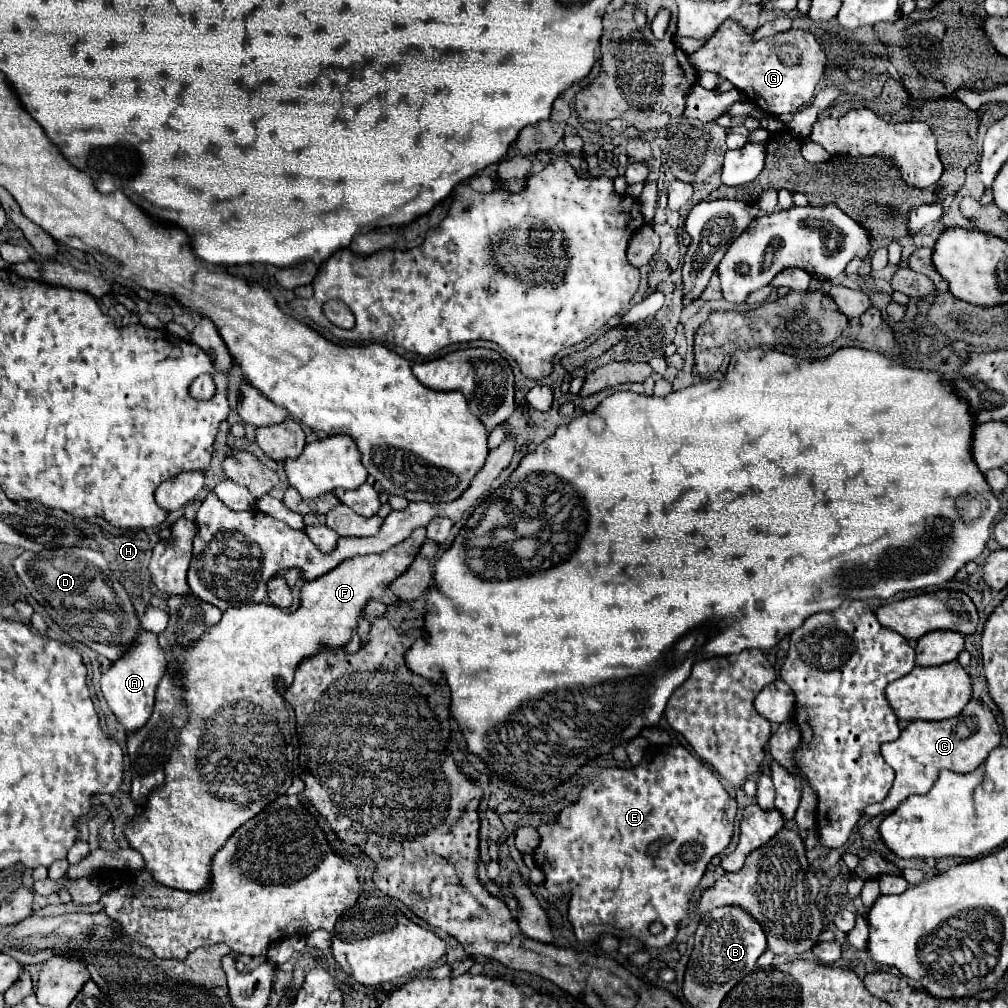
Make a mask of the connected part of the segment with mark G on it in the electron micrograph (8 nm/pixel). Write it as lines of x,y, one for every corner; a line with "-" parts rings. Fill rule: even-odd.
731,19
717,29
705,47
689,55
689,59
699,73
715,71
721,79
727,79
741,89
751,103
775,117
797,113
801,105
809,103
827,67
823,47
815,41
813,33
805,29
791,29
769,39
753,41
753,35

